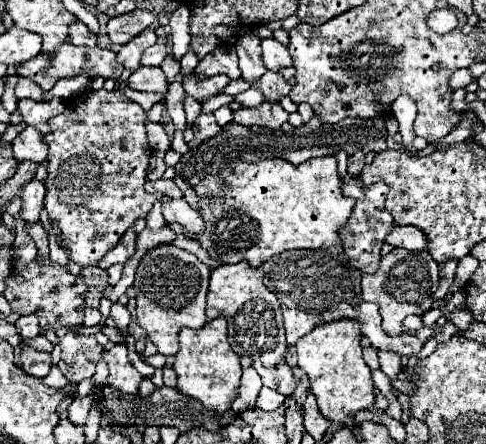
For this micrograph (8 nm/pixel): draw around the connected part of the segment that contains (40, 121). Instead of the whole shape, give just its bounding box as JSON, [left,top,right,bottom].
[17,97,65,135]

